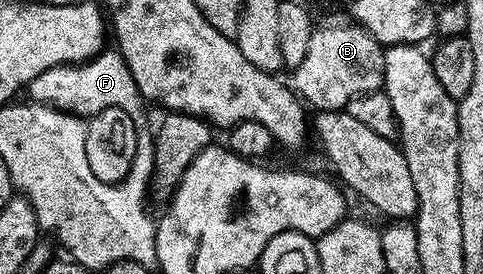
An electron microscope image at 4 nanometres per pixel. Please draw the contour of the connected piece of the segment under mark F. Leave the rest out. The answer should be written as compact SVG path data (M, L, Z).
M110 48L100 52L94 59L81 65L63 65L45 70L27 87L27 94L34 103L48 103L63 112L73 113L74 116L90 118L100 113L101 110L119 108L124 109L134 124L134 154L133 163L129 172L139 168L139 142L143 140L143 128L153 128L151 118L147 116L147 102L137 90L133 81L132 72L129 70L124 58L116 50Z

